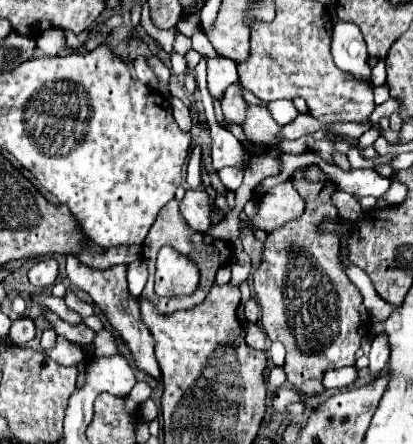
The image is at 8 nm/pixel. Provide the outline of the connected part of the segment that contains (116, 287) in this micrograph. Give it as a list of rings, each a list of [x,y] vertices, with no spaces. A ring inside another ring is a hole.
[[[68,253],[66,255],[66,273],[68,273],[68,279],[70,279],[72,285],[76,285],[76,287],[80,287],[80,289],[84,289],[84,291],[90,293],[90,297],[94,299],[94,303],[108,317],[110,325],[128,343],[136,367],[142,369],[142,371],[146,371],[148,375],[160,379],[160,367],[156,365],[156,357],[154,357],[154,337],[152,337],[150,329],[146,329],[146,325],[142,321],[140,301],[136,297],[132,297],[130,291],[128,291],[126,265],[114,265],[110,269],[92,269],[92,267],[80,263],[80,259],[76,255]]]

